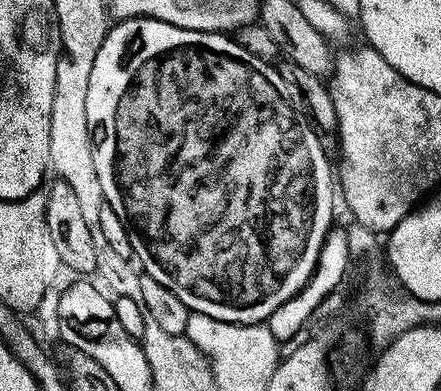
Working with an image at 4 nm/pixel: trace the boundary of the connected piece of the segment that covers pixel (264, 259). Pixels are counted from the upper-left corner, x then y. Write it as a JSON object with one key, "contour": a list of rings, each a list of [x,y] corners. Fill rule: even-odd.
{"contour":[[[128,17],[114,24],[107,28],[104,43],[100,47],[100,51],[96,51],[96,63],[92,67],[92,75],[88,75],[88,127],[92,130],[94,139],[94,162],[96,163],[96,175],[100,175],[100,191],[103,202],[110,205],[112,211],[116,211],[116,215],[120,215],[120,219],[128,231],[133,256],[135,258],[138,256],[139,262],[137,261],[137,264],[144,270],[145,276],[156,279],[156,283],[164,283],[164,287],[168,287],[168,291],[177,295],[190,308],[191,313],[203,313],[213,317],[213,319],[227,321],[228,324],[256,325],[266,323],[281,304],[288,302],[309,283],[317,266],[317,261],[320,259],[321,248],[324,247],[326,236],[335,224],[336,181],[335,178],[334,181],[330,178],[330,161],[326,158],[329,157],[327,150],[322,148],[322,139],[318,135],[318,130],[314,128],[309,116],[304,112],[304,105],[300,100],[297,88],[291,85],[271,62],[262,61],[256,55],[244,51],[244,47],[240,47],[233,36],[225,33],[201,33],[184,27],[176,27],[172,23],[164,23],[160,19],[152,19],[151,17]]]}

